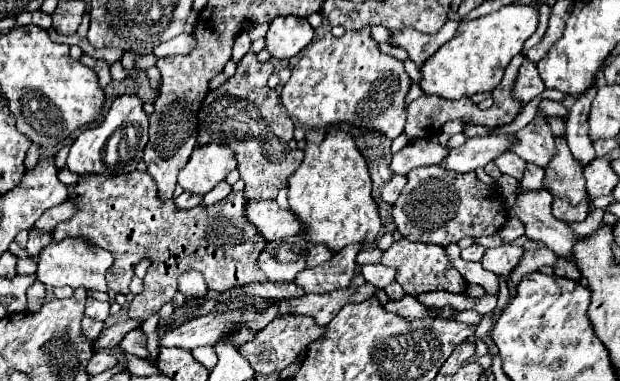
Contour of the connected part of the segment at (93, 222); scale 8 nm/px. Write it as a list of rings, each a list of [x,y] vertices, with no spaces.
[[[135,170],[117,176],[85,174],[69,198],[77,202],[79,212],[53,230],[53,240],[83,236],[107,248],[115,258],[107,270],[107,286],[113,292],[127,292],[137,262],[143,258],[153,262],[143,280],[143,292],[129,304],[129,318],[147,320],[157,314],[163,304],[171,302],[177,292],[177,282],[187,270],[201,272],[211,292],[225,292],[233,286],[267,280],[259,266],[255,266],[255,258],[267,240],[259,238],[259,232],[243,218],[243,192],[231,192],[225,200],[209,208],[195,206],[191,210],[177,210],[173,200],[159,202],[155,182],[147,172]]]

